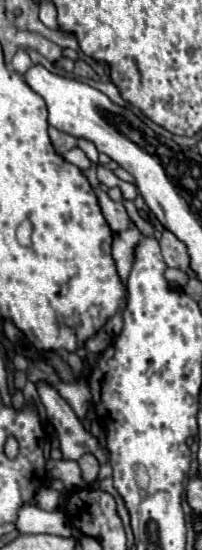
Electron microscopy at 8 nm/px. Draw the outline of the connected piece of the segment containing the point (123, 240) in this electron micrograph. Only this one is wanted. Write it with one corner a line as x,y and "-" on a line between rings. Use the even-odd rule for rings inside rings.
136,225
124,229
124,233
116,233
114,235
114,243
112,243
112,259
116,263
116,271
120,275
120,281
126,285
130,267
132,267
132,253
136,243
140,241
142,233
138,231

